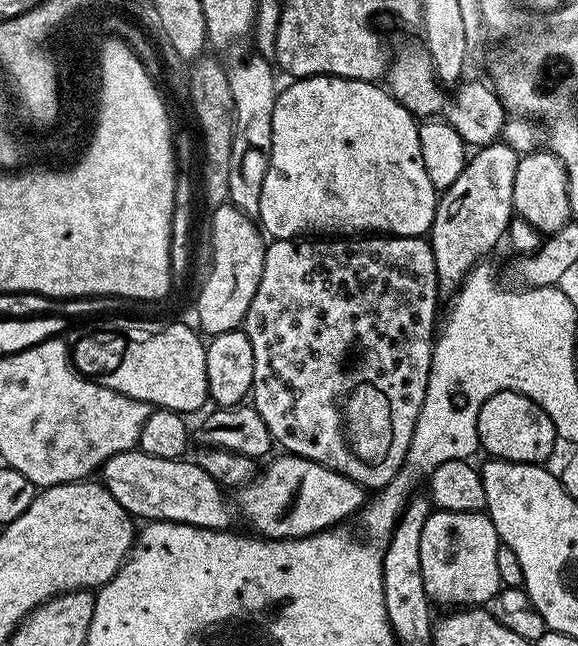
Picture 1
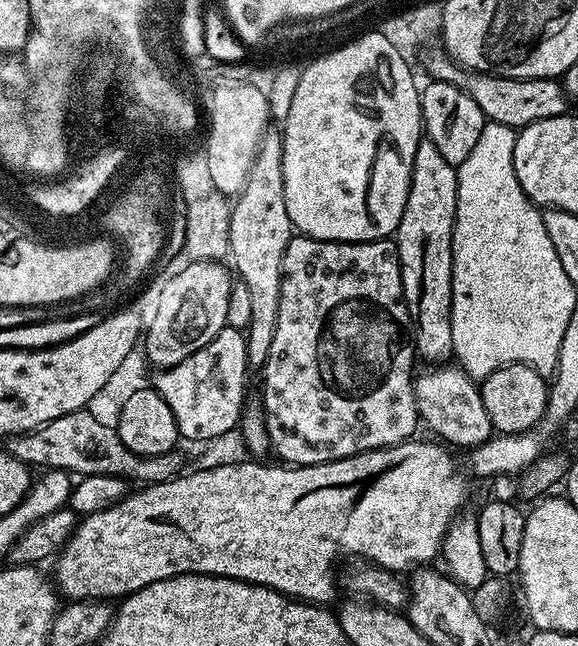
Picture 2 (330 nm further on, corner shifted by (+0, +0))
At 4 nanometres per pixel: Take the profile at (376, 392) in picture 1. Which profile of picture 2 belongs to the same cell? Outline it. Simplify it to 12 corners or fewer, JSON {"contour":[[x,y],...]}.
{"contour":[[293,235],[264,375],[288,466],[417,435],[396,241]]}

